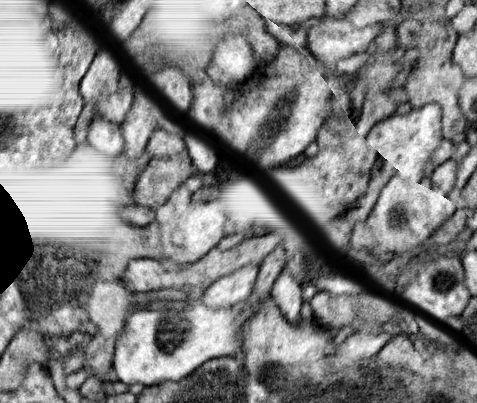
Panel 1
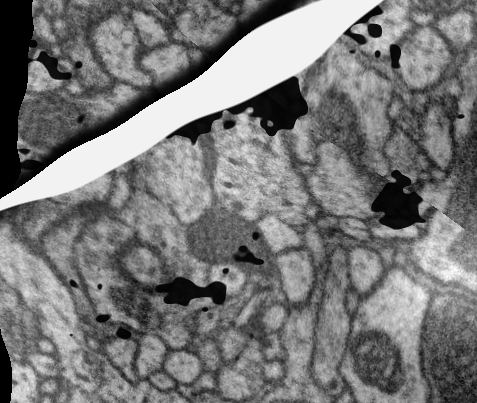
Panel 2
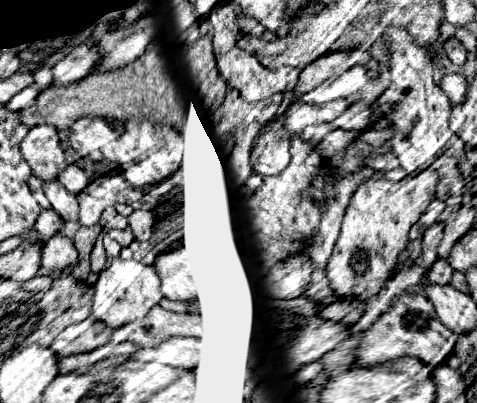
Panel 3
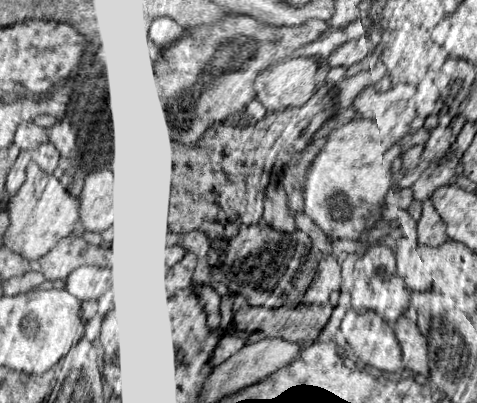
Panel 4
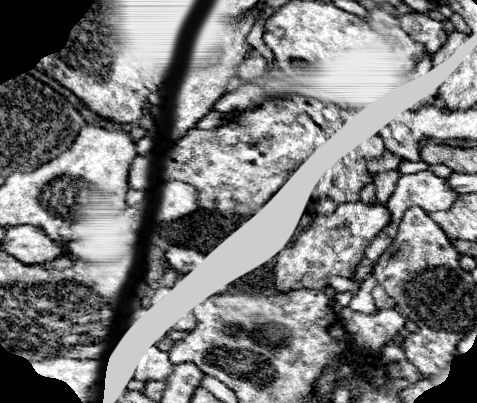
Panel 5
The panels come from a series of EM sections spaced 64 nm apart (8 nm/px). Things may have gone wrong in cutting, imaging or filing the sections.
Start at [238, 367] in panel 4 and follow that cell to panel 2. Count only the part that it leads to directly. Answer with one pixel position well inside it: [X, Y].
[437, 140]

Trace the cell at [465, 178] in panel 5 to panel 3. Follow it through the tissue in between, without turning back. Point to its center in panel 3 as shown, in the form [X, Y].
[353, 80]

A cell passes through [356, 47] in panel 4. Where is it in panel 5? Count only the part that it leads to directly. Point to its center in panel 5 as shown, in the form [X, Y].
[425, 189]

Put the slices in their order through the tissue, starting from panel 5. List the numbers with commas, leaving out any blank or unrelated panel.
5, 2, 1, 3, 4

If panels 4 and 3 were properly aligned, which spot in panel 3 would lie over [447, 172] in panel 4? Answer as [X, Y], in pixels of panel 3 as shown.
[473, 245]

